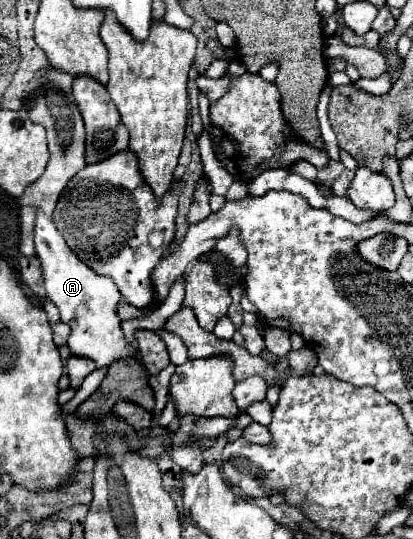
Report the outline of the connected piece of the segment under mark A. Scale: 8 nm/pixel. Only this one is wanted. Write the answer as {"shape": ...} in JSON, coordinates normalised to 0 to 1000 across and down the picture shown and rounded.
{"shape":[[[90,391],[85,406],[85,466],[99,484],[114,551],[143,570],[148,596],[172,607],[172,622],[162,629],[172,655],[225,666],[235,681],[259,681],[278,670],[332,662],[332,651],[308,640],[283,588],[283,562],[293,562],[288,536],[264,514],[235,510],[211,488],[186,481],[186,473],[162,458],[157,443],[138,429],[133,414],[104,391]]]}

